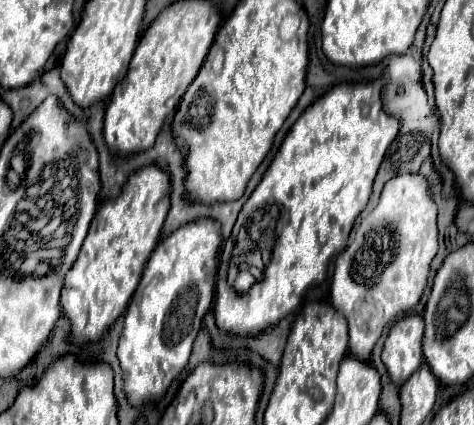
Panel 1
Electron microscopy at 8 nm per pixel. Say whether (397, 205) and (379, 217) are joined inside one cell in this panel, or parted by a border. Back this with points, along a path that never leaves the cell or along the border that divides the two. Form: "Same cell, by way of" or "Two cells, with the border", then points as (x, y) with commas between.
Same cell, by way of (387, 207)

